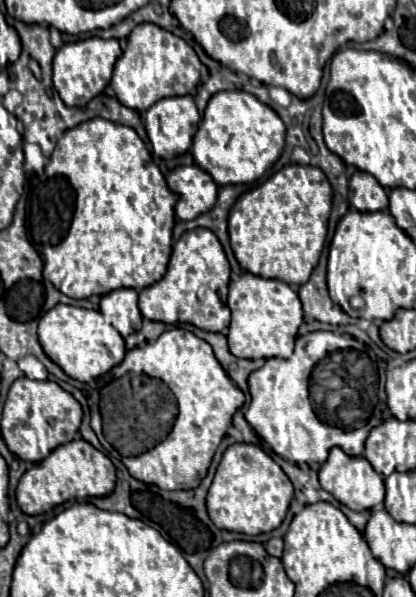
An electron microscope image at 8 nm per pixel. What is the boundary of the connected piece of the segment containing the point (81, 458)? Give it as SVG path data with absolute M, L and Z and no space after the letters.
M74 439L56 447L44 461L34 463L20 479L16 499L26 515L40 515L76 497L104 497L114 489L116 469L112 461L84 439Z

